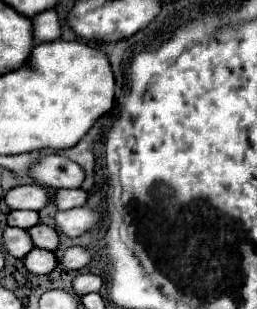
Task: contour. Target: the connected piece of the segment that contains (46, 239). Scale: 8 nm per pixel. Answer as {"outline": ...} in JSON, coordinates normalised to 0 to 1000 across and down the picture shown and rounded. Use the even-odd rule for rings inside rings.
{"outline":[[[144,728],[144,735],[121,735],[105,741],[121,780],[136,799],[152,806],[183,806],[183,812],[214,812],[222,793],[230,793],[230,754],[191,735],[191,728]]]}

